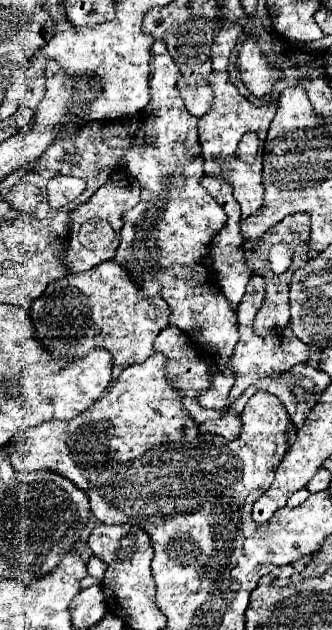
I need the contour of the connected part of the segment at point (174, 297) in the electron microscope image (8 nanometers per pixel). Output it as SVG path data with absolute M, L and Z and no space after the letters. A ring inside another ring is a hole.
M154 42L152 54L152 98L142 110L142 124L126 158L126 168L138 178L142 194L140 202L122 214L124 226L112 260L132 276L140 296L150 298L160 294L168 302L170 326L186 334L194 332L196 340L192 344L214 378L214 384L198 394L198 404L210 410L226 410L228 392L236 376L230 358L240 334L236 310L226 300L210 258L210 240L226 224L226 214L200 184L204 170L196 134L198 118L184 108L180 94L176 94L180 70L172 64L172 56L168 56L164 44Z

